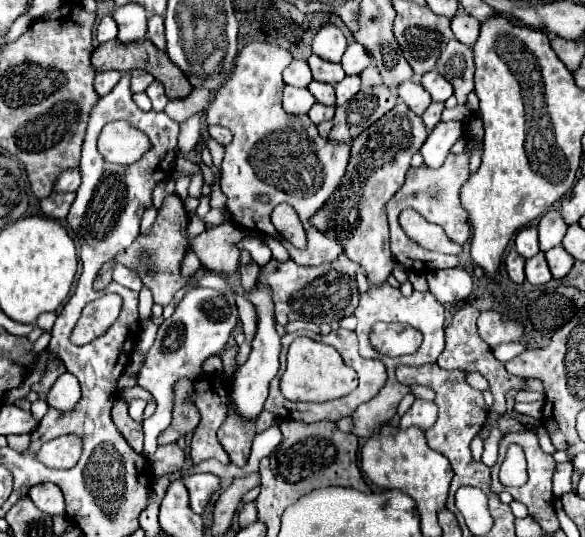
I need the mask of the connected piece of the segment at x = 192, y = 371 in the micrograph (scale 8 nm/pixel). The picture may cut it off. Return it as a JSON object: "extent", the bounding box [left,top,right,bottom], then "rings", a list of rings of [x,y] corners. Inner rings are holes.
{"extent":[138,288,238,456],"rings":[[[192,288],[186,292],[186,296],[180,300],[180,304],[174,308],[174,314],[162,322],[158,328],[156,340],[152,348],[146,352],[146,360],[142,364],[142,370],[138,372],[138,384],[146,388],[158,408],[156,412],[144,420],[144,456],[152,456],[158,448],[158,434],[166,430],[172,422],[172,406],[174,406],[174,384],[180,378],[196,380],[202,374],[202,364],[206,358],[220,354],[228,338],[238,322],[238,310],[236,300],[232,294],[220,294],[212,288]]]}

